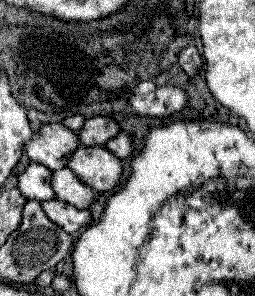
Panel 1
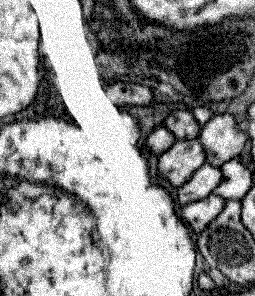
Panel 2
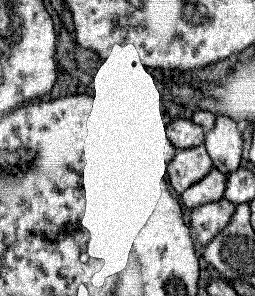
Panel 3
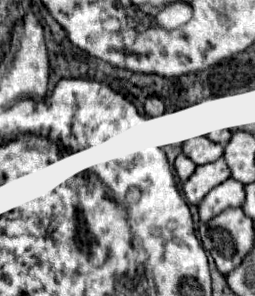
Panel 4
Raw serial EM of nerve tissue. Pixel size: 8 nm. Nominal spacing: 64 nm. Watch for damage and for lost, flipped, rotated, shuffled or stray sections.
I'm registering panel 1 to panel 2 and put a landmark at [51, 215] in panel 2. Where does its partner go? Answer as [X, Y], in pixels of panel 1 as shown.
[189, 209]

